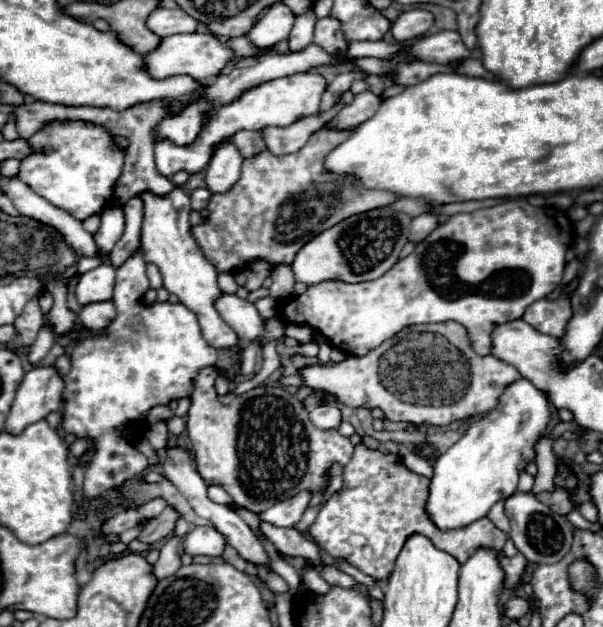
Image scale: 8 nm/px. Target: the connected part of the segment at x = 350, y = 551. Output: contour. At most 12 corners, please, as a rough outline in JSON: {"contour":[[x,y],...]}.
{"contour":[[355,447],[309,537],[387,583],[407,533],[459,563],[503,551],[487,517],[441,531],[429,479]]}

